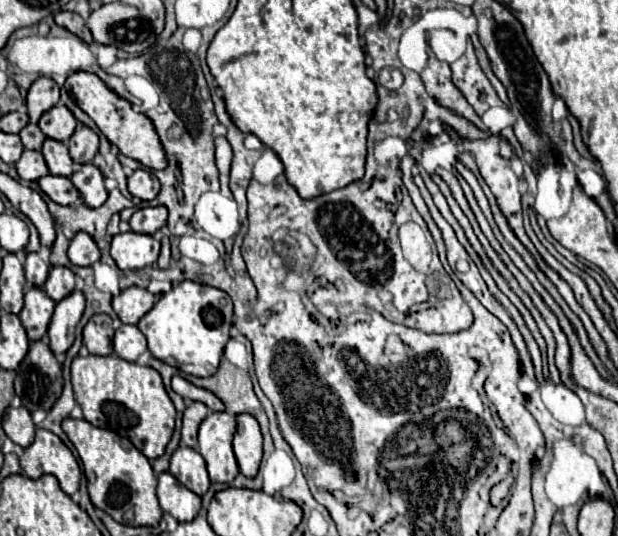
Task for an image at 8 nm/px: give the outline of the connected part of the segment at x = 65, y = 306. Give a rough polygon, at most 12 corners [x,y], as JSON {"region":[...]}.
{"region":[[79,289],[55,305],[47,331],[55,355],[71,347],[85,309]]}

